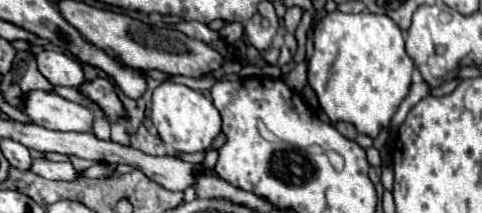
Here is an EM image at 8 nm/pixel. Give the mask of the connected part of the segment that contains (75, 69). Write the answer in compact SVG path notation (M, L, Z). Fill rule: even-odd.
M44 50L38 56L38 70L56 86L80 86L84 82L82 66L62 52Z

